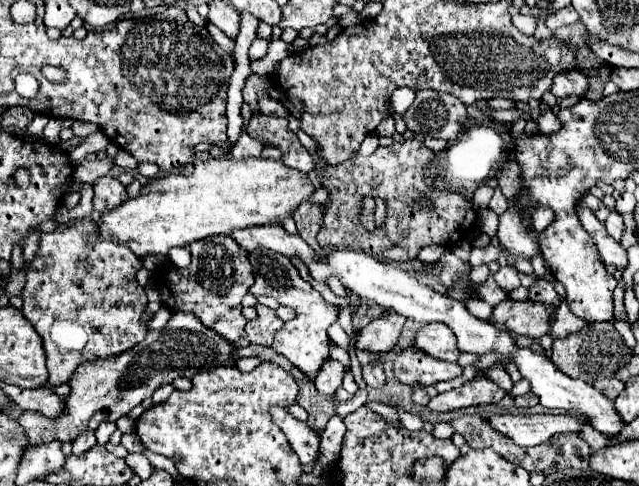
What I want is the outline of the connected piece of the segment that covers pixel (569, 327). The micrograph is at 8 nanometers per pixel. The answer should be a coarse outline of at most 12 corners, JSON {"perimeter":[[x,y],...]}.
{"perimeter":[[566,299],[550,317],[550,337],[578,333],[590,321],[576,317]]}

